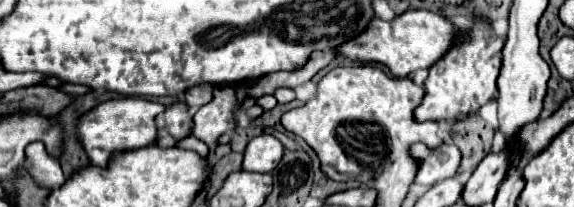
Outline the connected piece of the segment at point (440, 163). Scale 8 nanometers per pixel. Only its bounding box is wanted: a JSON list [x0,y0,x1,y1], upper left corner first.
[410,144,462,186]

